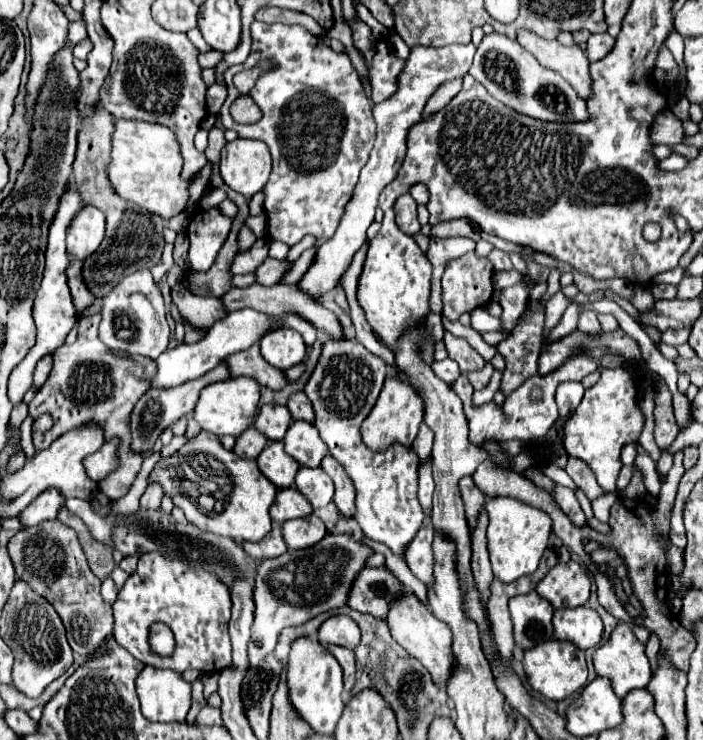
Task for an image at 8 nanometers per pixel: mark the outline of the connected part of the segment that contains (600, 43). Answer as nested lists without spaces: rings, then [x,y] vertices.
[[[594,33],[590,35],[590,39],[586,41],[586,55],[588,61],[598,61],[602,57],[606,57],[614,47],[614,37],[610,37],[608,33]]]

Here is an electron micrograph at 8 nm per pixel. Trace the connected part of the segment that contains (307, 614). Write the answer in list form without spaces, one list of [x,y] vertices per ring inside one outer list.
[[[326,535],[320,543],[302,551],[286,551],[276,559],[258,563],[254,585],[254,625],[250,639],[250,663],[258,665],[268,653],[274,651],[278,635],[286,627],[302,625],[318,613],[346,605],[346,593],[354,575],[364,567],[366,557],[374,551],[350,535]]]

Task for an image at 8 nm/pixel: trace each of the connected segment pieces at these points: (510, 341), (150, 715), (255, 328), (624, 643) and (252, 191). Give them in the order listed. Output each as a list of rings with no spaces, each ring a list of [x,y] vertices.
[[[530,301],[526,311],[528,317],[524,317],[518,327],[512,331],[512,337],[508,337],[506,341],[502,341],[498,345],[498,353],[504,357],[506,361],[506,369],[502,371],[502,383],[500,383],[500,391],[504,395],[510,395],[514,389],[518,389],[526,379],[534,377],[538,373],[538,355],[542,351],[542,327],[544,327],[544,307],[538,301]]]
[[[146,665],[136,679],[142,715],[150,721],[184,721],[190,709],[190,683],[180,673]]]
[[[238,309],[238,311],[228,313],[224,319],[220,319],[214,327],[210,327],[210,331],[198,343],[190,343],[190,345],[180,343],[174,349],[164,351],[156,359],[156,375],[150,381],[150,389],[170,389],[170,387],[182,385],[190,379],[202,377],[204,373],[214,369],[218,363],[222,363],[228,355],[250,349],[268,331],[278,329],[278,327],[290,327],[290,329],[298,331],[304,337],[306,345],[312,345],[316,341],[316,327],[308,319],[302,319],[300,315],[282,315],[282,317],[276,319],[276,317],[268,317],[266,313],[260,313],[260,311],[254,311],[254,309]]]
[[[618,623],[618,627],[612,631],[610,639],[594,651],[594,671],[596,671],[596,675],[608,677],[612,681],[612,689],[620,699],[624,699],[634,689],[646,687],[652,677],[650,663],[644,653],[644,645],[636,639],[636,635],[632,633],[632,629],[626,623]]]
[[[238,137],[224,145],[220,175],[224,183],[236,193],[242,193],[250,199],[264,189],[270,171],[272,157],[266,143]]]

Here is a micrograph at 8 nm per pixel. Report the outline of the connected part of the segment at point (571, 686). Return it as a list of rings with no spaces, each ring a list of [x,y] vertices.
[[[550,639],[546,643],[540,643],[538,647],[526,649],[522,663],[524,663],[524,671],[528,675],[530,685],[552,701],[562,701],[586,685],[588,669],[586,669],[584,653],[570,641]]]

